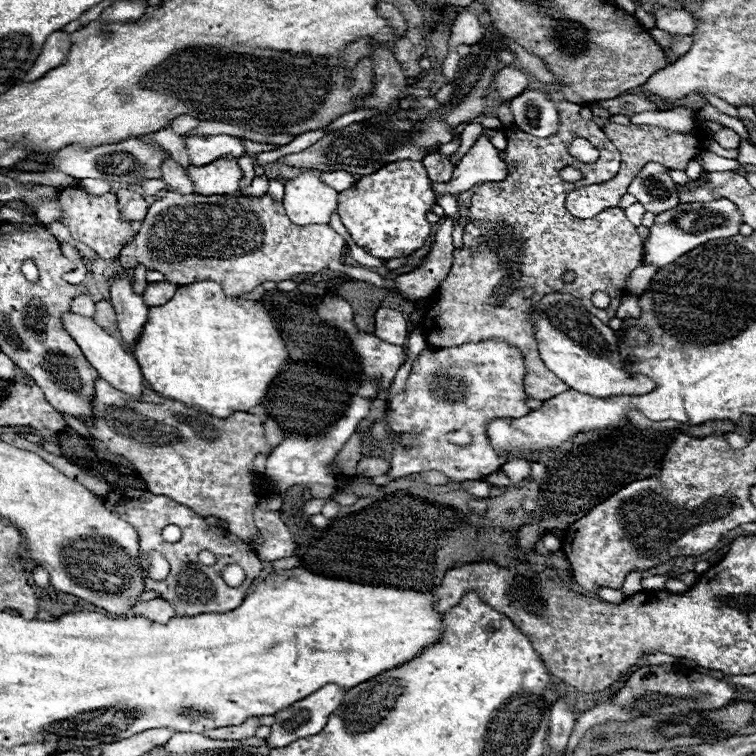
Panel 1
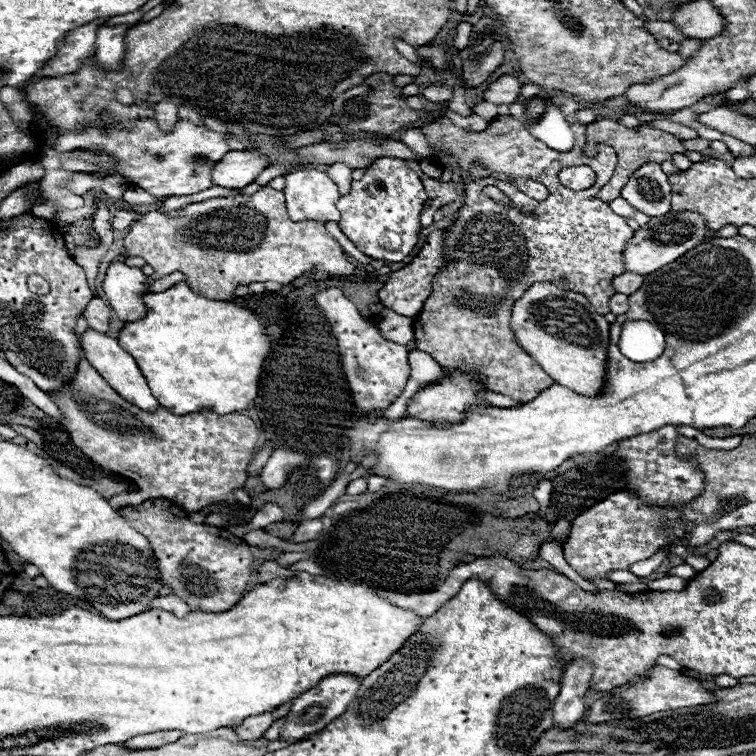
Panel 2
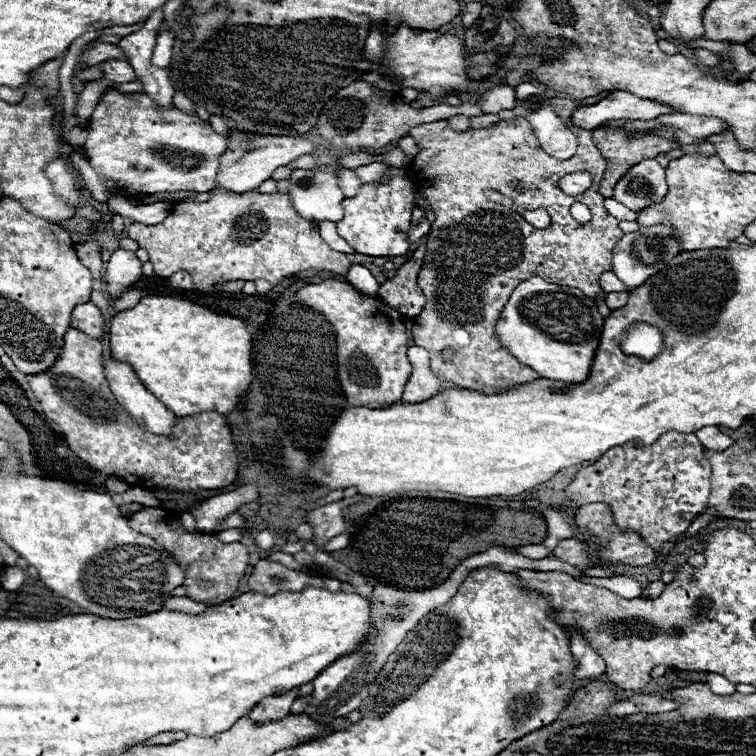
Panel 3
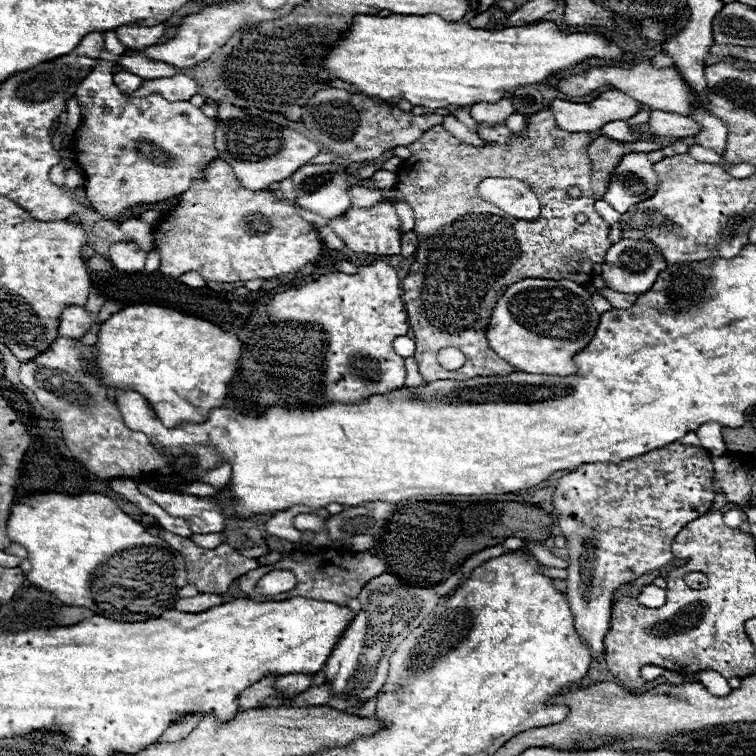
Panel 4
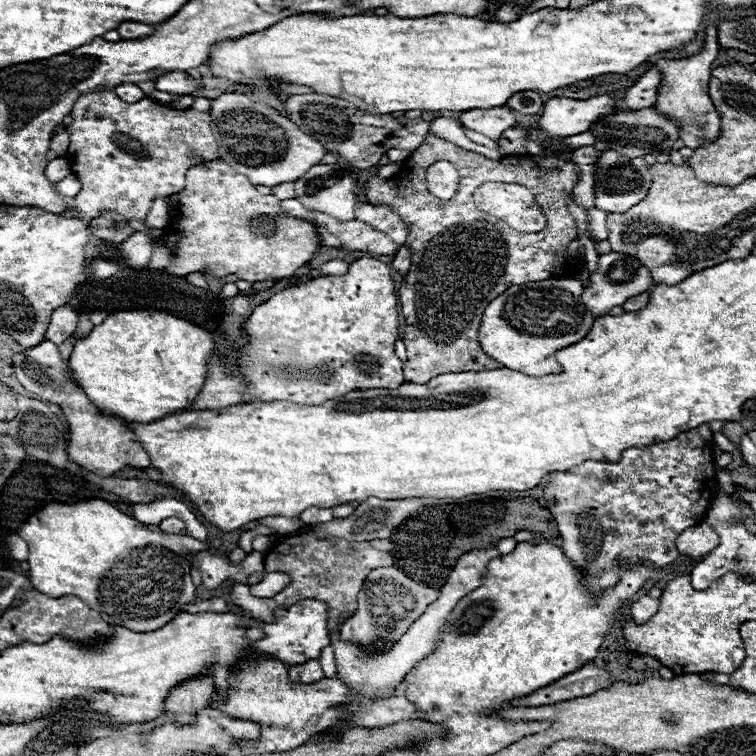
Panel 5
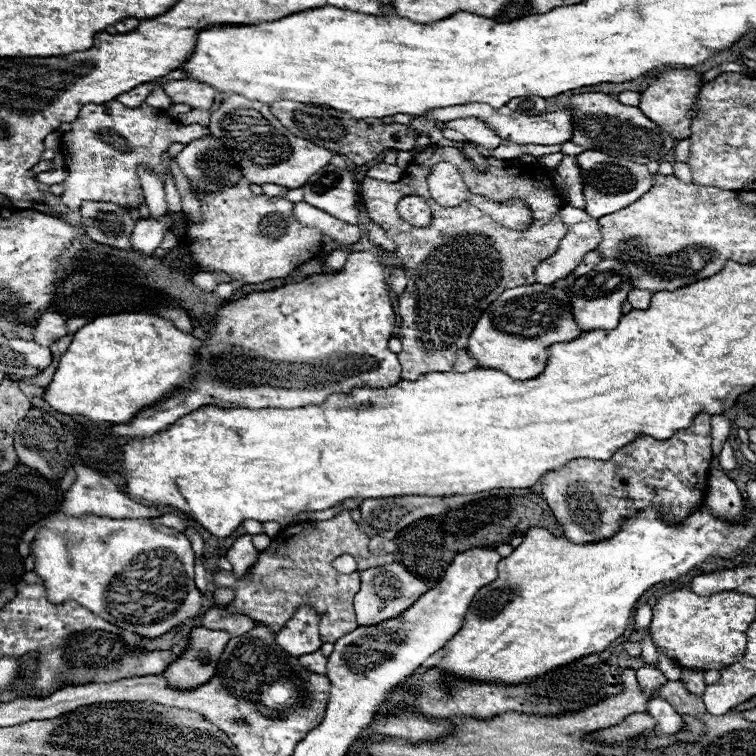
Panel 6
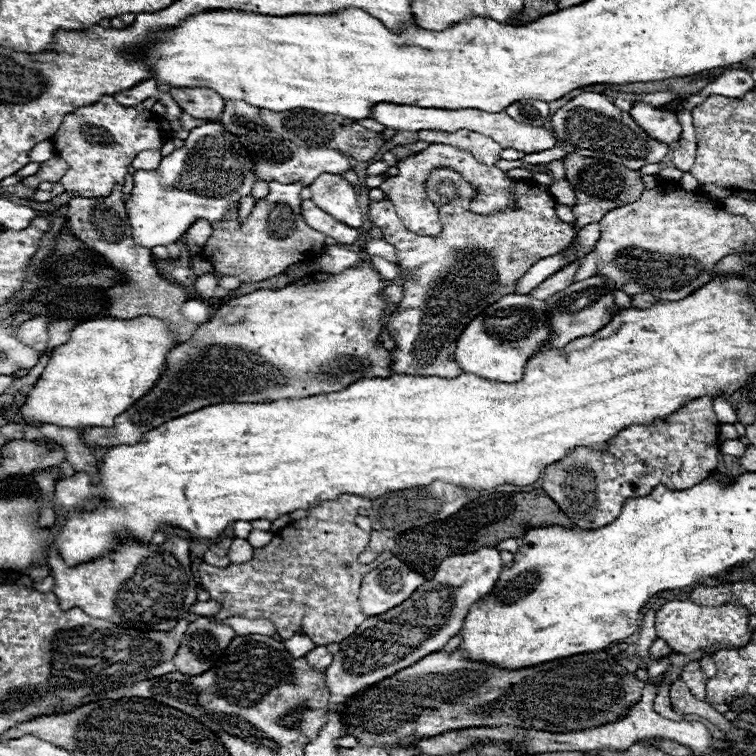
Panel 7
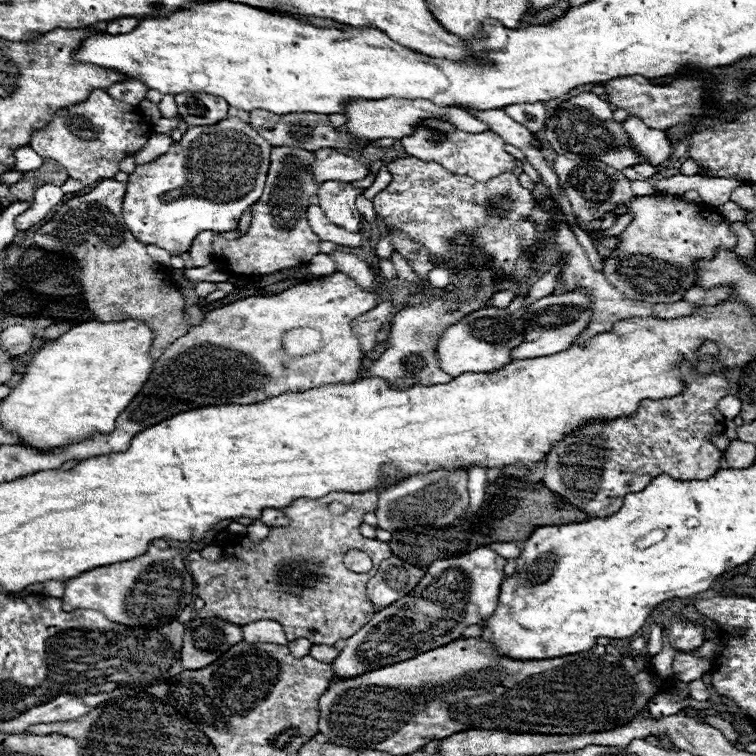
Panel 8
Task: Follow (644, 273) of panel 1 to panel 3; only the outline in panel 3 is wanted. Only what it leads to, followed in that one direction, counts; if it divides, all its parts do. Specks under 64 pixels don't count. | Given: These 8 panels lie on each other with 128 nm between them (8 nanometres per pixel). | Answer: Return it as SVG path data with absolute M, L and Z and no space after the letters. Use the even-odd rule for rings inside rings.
M604 272L600 276L600 284L604 288L604 292L628 292L628 286L620 280L616 280L616 276L612 272Z

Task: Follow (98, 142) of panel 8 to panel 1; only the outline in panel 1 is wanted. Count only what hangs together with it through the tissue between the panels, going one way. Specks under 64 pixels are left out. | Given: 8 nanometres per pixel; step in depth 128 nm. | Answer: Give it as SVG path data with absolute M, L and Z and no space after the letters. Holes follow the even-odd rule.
M220 134L220 136L190 136L186 138L186 148L190 152L192 166L206 166L218 158L242 156L244 144L242 138ZM168 158L164 162L164 168L162 168L162 180L176 192L180 194L192 194L192 184L190 180L186 178L186 168L178 166L172 158Z

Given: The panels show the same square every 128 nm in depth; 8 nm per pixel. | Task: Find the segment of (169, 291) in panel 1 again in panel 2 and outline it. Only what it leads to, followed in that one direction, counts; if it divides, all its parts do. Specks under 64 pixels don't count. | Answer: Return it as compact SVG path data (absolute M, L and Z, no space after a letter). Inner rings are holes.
M180 272L168 274L168 276L164 276L164 278L156 280L156 282L152 282L152 286L150 286L150 292L164 292L164 290L168 290L168 288L176 286L178 282L184 282L184 274L180 274Z

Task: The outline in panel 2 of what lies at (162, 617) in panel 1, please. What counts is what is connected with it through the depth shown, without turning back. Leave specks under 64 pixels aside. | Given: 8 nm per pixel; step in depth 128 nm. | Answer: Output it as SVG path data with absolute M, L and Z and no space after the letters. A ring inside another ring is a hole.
M170 594L170 596L158 596L158 598L150 600L150 602L148 602L148 608L166 610L166 612L172 612L174 616L178 616L178 618L182 618L182 616L186 616L186 614L190 612L188 604L184 604L180 598L172 596L172 594Z

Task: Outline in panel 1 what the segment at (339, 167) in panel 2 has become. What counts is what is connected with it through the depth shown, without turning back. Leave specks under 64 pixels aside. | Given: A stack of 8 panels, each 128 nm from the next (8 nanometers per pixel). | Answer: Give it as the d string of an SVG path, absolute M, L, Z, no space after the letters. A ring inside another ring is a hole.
M344 170L324 172L324 174L320 174L320 180L322 180L324 184L328 184L330 188L338 190L338 192L344 192L344 190L348 190L348 188L354 184L354 178L352 178L348 172L344 172Z

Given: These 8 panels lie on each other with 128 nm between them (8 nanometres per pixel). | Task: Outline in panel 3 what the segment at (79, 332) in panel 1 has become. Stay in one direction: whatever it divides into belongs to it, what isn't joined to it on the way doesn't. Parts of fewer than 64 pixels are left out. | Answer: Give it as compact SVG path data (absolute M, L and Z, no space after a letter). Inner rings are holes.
M112 356L102 360L102 364L104 376L122 408L126 408L144 430L170 436L170 428L176 420L174 412L146 390L146 386L134 374L132 366L128 362L114 360Z

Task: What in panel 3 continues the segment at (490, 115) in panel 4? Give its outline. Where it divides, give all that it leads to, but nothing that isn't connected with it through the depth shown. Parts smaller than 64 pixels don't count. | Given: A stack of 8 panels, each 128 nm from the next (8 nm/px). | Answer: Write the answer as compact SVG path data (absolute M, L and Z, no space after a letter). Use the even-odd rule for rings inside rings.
M496 84L494 88L486 90L478 98L478 106L484 110L484 114L498 114L500 110L512 110L514 108L514 88L508 84Z

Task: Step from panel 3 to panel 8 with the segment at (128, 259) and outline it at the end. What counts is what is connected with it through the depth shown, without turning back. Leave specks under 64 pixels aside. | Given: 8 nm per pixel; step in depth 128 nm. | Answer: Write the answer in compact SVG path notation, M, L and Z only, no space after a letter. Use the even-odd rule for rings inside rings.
M226 118L212 126L192 126L180 142L170 146L164 156L156 158L154 162L136 166L136 170L130 174L122 206L124 222L136 240L160 246L170 254L188 252L192 240L202 230L230 232L238 226L242 212L262 196L264 178L270 166L270 150L272 146L250 124L240 120Z

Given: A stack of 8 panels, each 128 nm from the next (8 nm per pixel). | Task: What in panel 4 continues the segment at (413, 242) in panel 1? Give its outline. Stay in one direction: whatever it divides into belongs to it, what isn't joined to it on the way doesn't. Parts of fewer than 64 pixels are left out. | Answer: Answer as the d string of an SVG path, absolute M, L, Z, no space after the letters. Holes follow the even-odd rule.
M382 200L370 208L356 208L350 206L348 212L336 220L330 220L328 226L336 232L340 240L352 250L352 252L366 252L366 254L378 254L378 256L394 256L400 254L400 218L394 210L394 200Z

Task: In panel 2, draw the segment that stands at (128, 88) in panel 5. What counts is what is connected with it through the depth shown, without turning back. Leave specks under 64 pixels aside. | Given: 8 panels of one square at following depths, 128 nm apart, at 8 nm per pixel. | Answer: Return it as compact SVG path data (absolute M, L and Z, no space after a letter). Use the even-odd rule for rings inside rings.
M130 24L120 26L100 26L96 30L96 62L100 62L108 70L118 70L122 66L124 44L122 36L130 28Z

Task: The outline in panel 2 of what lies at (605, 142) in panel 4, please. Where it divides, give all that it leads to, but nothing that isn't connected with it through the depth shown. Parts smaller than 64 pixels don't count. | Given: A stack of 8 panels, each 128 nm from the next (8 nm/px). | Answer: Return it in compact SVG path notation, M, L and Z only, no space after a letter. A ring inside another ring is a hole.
M596 120L596 122L588 124L586 136L588 136L588 142L592 142L592 144L606 142L606 144L612 146L612 148L616 150L616 154L618 154L618 168L616 168L612 180L610 180L604 188L600 188L600 192L598 192L598 198L600 198L602 202L606 202L606 204L612 202L612 200L616 200L616 198L620 196L620 190L624 188L624 184L626 184L628 178L632 176L632 172L634 172L636 168L640 168L642 164L648 164L648 162L662 164L662 162L666 162L666 160L672 160L674 154L686 154L686 152L688 152L688 150L684 148L684 144L682 144L680 138L676 138L676 136L672 136L672 134L668 134L668 132L650 128L650 126L646 126L646 124L636 126L636 128L626 128L626 126L618 124L618 122L612 122L612 120Z

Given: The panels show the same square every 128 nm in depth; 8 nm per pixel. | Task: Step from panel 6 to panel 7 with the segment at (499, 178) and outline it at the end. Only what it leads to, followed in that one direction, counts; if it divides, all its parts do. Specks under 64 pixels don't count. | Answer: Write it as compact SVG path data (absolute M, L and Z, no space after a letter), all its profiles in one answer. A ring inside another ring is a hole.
M436 168L428 174L426 194L430 196L430 200L436 202L440 212L442 232L438 236L418 236L406 230L406 226L396 216L388 198L380 202L370 202L370 220L374 226L382 230L384 240L388 240L396 248L398 266L402 268L402 278L404 278L404 298L386 324L386 330L392 334L392 340L396 342L396 348L392 350L392 356L394 356L392 372L406 374L406 376L456 378L464 372L454 360L456 342L462 330L484 308L494 304L504 294L512 294L516 290L516 282L524 276L524 272L528 272L528 268L536 260L562 252L572 242L574 228L558 220L554 196L538 188L534 180L516 180L514 192L512 192L512 206L504 212L492 212L492 214L476 214L470 210L470 202L476 198L476 188L472 188L458 172L450 168ZM444 178L452 180L458 186L458 198L452 204L442 202L442 198L436 194L436 186Z

